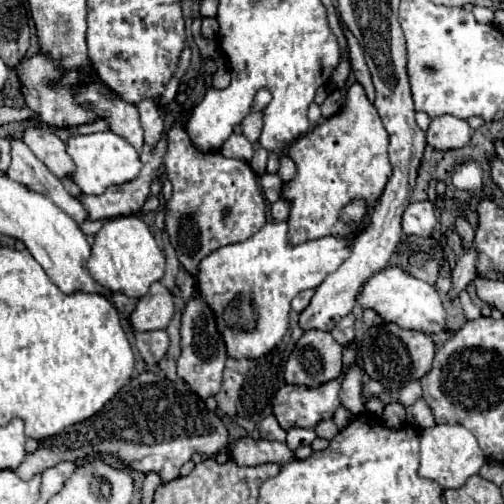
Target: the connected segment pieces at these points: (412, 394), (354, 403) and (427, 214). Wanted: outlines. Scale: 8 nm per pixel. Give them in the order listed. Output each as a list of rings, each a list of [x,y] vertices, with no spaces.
[[[412,381],[412,383],[408,383],[408,385],[400,391],[398,403],[402,403],[404,407],[410,407],[410,405],[414,405],[414,403],[420,399],[420,395],[422,395],[420,383],[418,383],[418,381]]]
[[[352,365],[342,383],[340,399],[342,399],[342,405],[354,415],[364,413],[364,403],[360,399],[360,391],[362,391],[362,371],[358,365]]]
[[[430,201],[422,203],[410,203],[402,217],[402,229],[404,233],[414,233],[418,237],[432,237],[432,231],[436,227],[436,211]]]

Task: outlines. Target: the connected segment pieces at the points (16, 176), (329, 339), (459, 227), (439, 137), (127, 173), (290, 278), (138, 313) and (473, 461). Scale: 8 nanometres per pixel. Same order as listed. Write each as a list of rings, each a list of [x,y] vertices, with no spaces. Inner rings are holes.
[[[18,139],[12,141],[12,163],[6,175],[12,181],[28,187],[30,191],[48,197],[58,209],[70,215],[78,225],[82,225],[88,219],[88,211],[84,209],[84,205],[62,187],[60,179],[54,177],[42,161],[38,161],[38,157],[28,149],[24,141]]]
[[[310,329],[298,339],[286,361],[284,379],[290,385],[318,387],[342,371],[342,347],[328,331]]]
[[[461,215],[456,218],[455,226],[458,234],[462,239],[462,246],[464,250],[469,249],[473,245],[474,231],[473,227]]]
[[[440,115],[430,123],[426,131],[426,141],[434,149],[458,149],[470,141],[470,125],[464,119],[452,115]]]
[[[112,131],[74,135],[68,139],[68,153],[76,163],[76,171],[72,173],[72,179],[86,195],[100,195],[110,185],[116,185],[122,181],[132,181],[142,169],[138,151],[124,137],[120,137]]]
[[[270,221],[254,237],[224,245],[206,255],[198,265],[198,289],[204,303],[214,311],[228,357],[258,359],[268,353],[288,331],[290,301],[300,291],[318,287],[350,255],[350,245],[336,237],[320,237],[290,247],[286,233],[286,223]]]
[[[154,283],[146,293],[146,297],[138,299],[134,317],[130,317],[130,321],[132,327],[138,331],[152,331],[166,329],[172,317],[174,317],[172,293],[162,283]]]
[[[434,425],[420,433],[420,477],[436,481],[442,489],[458,489],[484,465],[476,437],[462,425]]]

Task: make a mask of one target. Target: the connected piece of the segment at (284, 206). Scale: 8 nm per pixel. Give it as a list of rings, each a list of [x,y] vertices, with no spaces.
[[[278,199],[278,201],[272,205],[272,219],[274,219],[274,221],[286,221],[286,219],[288,219],[288,213],[290,213],[288,201]]]

